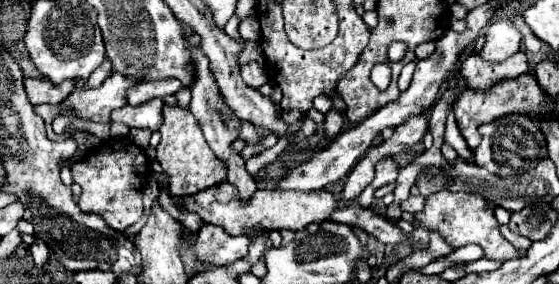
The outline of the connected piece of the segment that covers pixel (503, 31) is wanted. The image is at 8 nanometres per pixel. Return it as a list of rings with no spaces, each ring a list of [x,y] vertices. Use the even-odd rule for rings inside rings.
[[[505,18],[493,20],[485,30],[485,46],[479,56],[487,62],[503,62],[519,52],[521,34]]]

